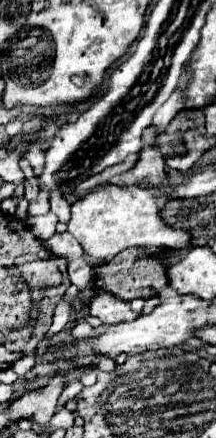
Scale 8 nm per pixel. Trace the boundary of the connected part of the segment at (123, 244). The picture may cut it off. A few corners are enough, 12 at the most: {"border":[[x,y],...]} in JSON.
{"border":[[98,186],[68,232],[108,263],[126,248],[172,258],[190,236],[144,186]]}

